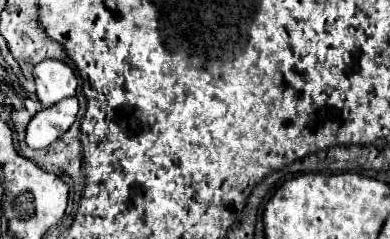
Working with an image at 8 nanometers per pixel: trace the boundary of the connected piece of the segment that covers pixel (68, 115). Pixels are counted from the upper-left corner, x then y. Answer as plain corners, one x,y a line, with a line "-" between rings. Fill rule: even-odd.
67,98
63,102
57,102
57,106
51,106
49,110
37,112
27,126
25,142
31,148
47,148
69,130
69,126
75,122
77,110
77,98

